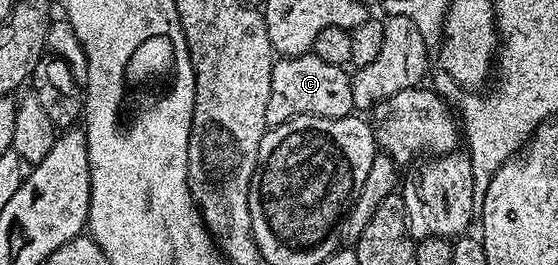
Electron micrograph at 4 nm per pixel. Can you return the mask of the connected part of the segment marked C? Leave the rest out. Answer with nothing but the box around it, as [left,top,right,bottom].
[266,53,353,126]

